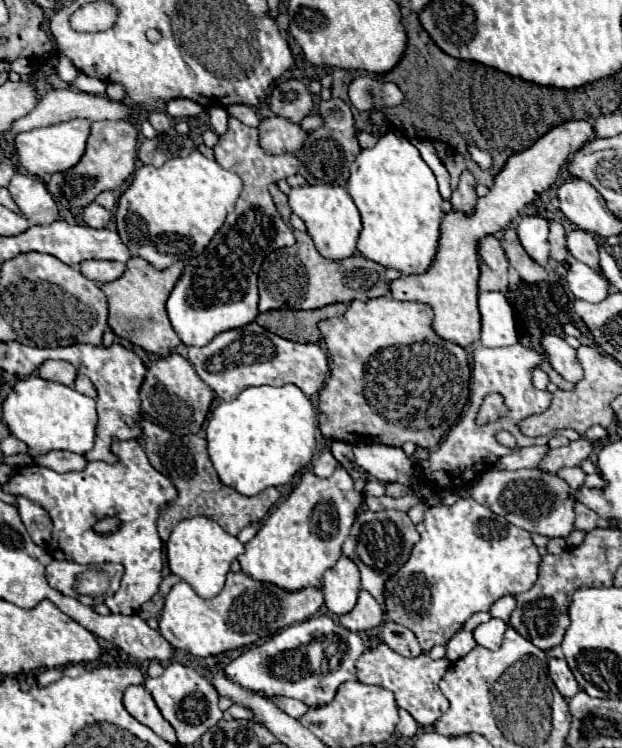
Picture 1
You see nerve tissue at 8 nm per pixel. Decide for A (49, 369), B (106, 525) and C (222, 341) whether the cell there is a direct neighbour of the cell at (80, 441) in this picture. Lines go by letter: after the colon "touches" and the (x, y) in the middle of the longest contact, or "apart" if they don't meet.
A: touches (53, 380)
B: apart
C: apart

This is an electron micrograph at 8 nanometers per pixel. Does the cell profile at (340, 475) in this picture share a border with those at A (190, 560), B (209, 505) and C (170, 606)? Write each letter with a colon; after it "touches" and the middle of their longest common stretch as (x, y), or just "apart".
A: touches (241, 553)
B: touches (269, 511)
C: touches (277, 586)

